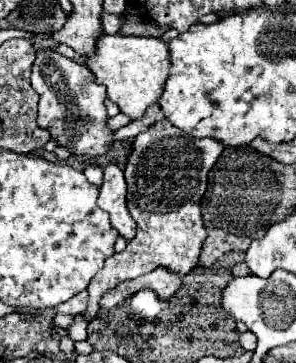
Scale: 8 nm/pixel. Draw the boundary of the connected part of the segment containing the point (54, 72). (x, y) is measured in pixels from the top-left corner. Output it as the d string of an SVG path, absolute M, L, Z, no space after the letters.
M38 50L32 68L32 88L40 94L38 126L48 130L58 146L66 146L78 160L96 160L110 152L114 130L106 126L108 114L104 108L106 88L94 84L92 72L54 50Z

